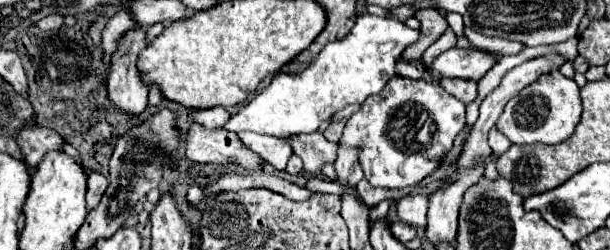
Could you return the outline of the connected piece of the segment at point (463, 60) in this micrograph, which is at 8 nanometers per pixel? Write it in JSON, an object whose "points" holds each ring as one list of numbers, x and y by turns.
{"points":[[449,49,441,53,431,65,431,79,439,83,445,77,451,79,473,79,479,81,495,61,491,61,491,55,481,49]]}

